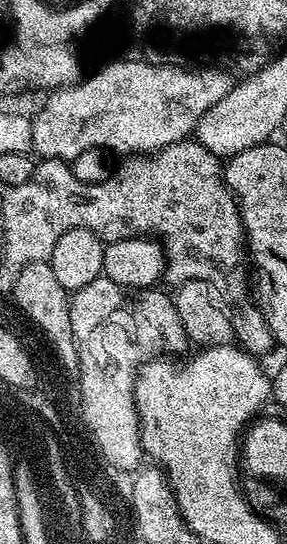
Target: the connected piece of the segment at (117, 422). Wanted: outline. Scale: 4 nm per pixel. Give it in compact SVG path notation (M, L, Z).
M102 275L76 290L69 302L71 324L76 329L84 362L85 413L89 425L108 453L107 459L126 471L136 470L143 458L141 420L137 418L137 402L133 399L135 378L141 366L162 355L181 355L191 345L174 298L159 290L126 289Z

